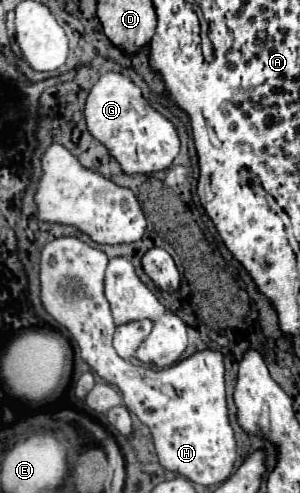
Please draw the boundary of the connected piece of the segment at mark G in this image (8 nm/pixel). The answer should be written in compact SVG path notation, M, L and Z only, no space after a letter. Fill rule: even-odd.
M107 72L97 80L87 96L85 120L89 132L109 148L127 174L165 170L171 166L181 148L181 140L173 122L161 112L153 110L149 100L143 96L143 90L121 72Z

